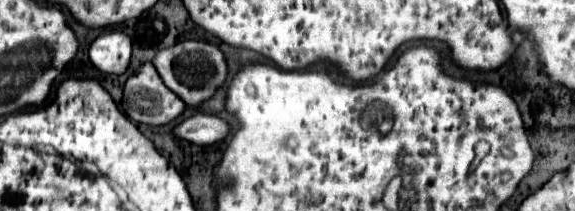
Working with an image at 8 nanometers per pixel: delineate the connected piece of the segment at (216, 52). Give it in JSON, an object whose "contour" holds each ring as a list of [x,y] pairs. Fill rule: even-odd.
{"contour":[[[181,41],[169,49],[161,49],[153,59],[153,65],[157,67],[163,83],[191,107],[211,99],[215,91],[223,87],[229,73],[223,51],[205,41]],[[185,55],[187,55],[187,63],[185,63]]]}

